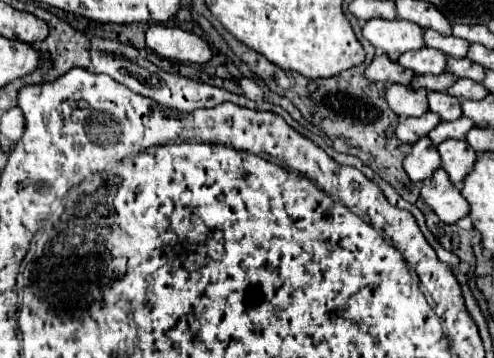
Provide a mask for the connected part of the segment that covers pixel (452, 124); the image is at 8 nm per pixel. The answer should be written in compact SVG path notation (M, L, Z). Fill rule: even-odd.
M460 117L456 121L440 121L438 127L428 137L434 141L434 145L440 145L446 139L464 139L472 127L474 121L468 117Z

